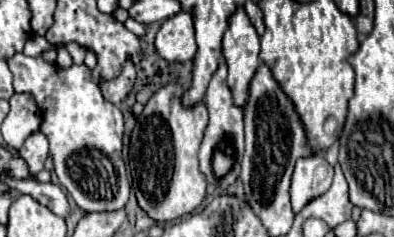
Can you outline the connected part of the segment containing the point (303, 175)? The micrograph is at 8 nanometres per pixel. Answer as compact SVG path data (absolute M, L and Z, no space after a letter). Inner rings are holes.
M323 155L301 157L295 165L291 179L291 207L293 213L299 213L309 201L323 195L333 181L333 167Z

